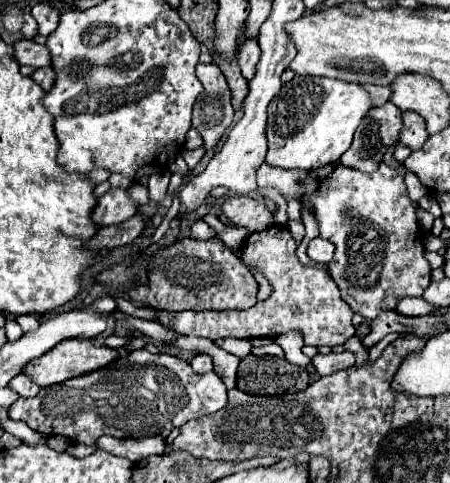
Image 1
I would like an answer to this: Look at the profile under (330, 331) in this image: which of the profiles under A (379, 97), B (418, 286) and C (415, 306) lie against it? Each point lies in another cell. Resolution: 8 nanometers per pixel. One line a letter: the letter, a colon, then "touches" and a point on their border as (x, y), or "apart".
A: apart
B: touches (340, 293)
C: apart

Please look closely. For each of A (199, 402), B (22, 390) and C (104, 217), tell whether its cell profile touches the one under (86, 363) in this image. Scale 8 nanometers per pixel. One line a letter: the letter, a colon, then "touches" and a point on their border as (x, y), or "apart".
A: touches (93, 370)
B: touches (31, 379)
C: apart

